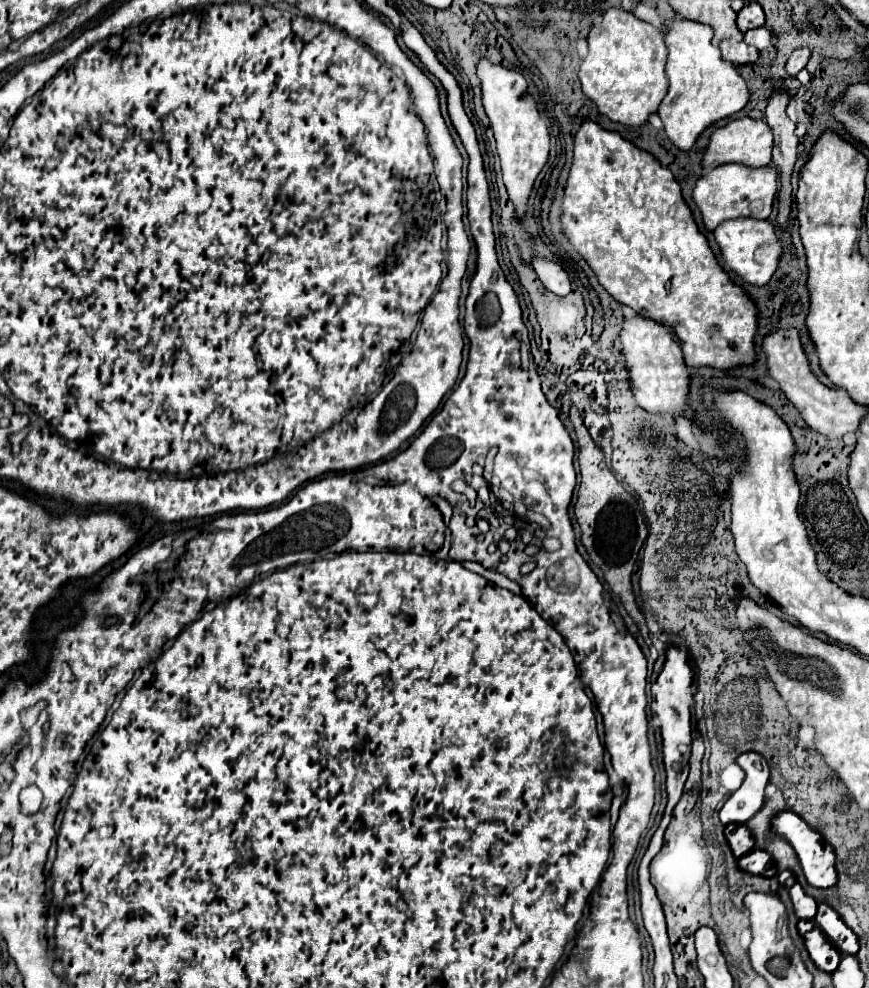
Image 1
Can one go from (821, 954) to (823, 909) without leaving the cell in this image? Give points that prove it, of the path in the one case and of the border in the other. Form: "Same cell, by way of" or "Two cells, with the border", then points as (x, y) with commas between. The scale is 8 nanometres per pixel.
Two cells, with the border (813, 920), (824, 931), (824, 934), (838, 947)

